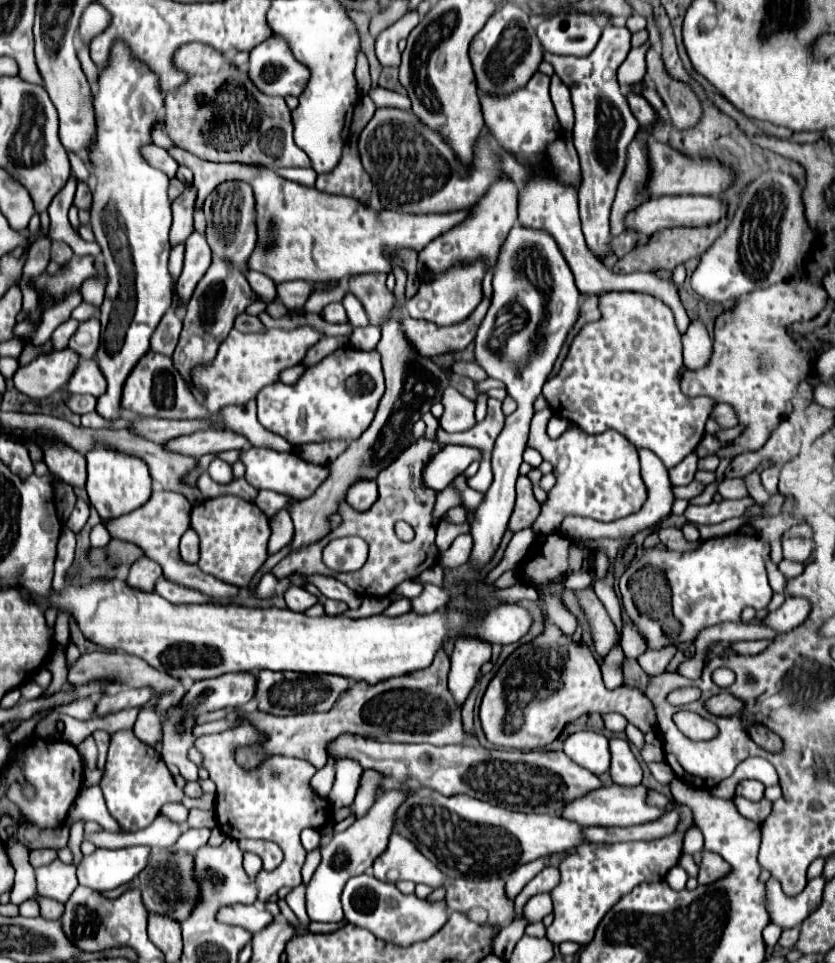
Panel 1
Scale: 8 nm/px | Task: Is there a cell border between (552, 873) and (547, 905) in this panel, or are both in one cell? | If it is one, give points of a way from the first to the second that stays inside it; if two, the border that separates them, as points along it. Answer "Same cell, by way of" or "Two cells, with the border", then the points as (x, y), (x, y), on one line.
Two cells, with the border (521, 919), (524, 903), (527, 903), (529, 901), (529, 898), (532, 898), (533, 896), (535, 896), (535, 894), (550, 893)

